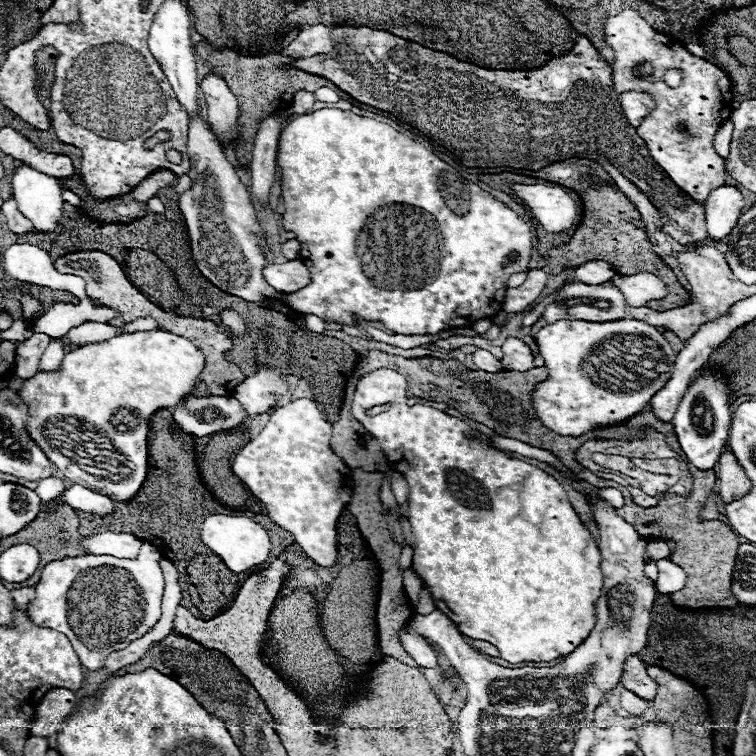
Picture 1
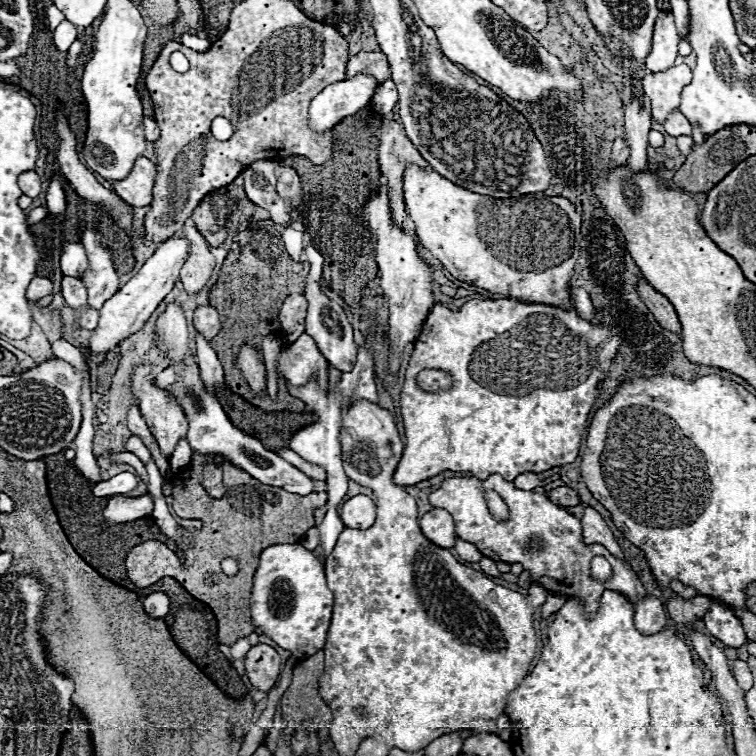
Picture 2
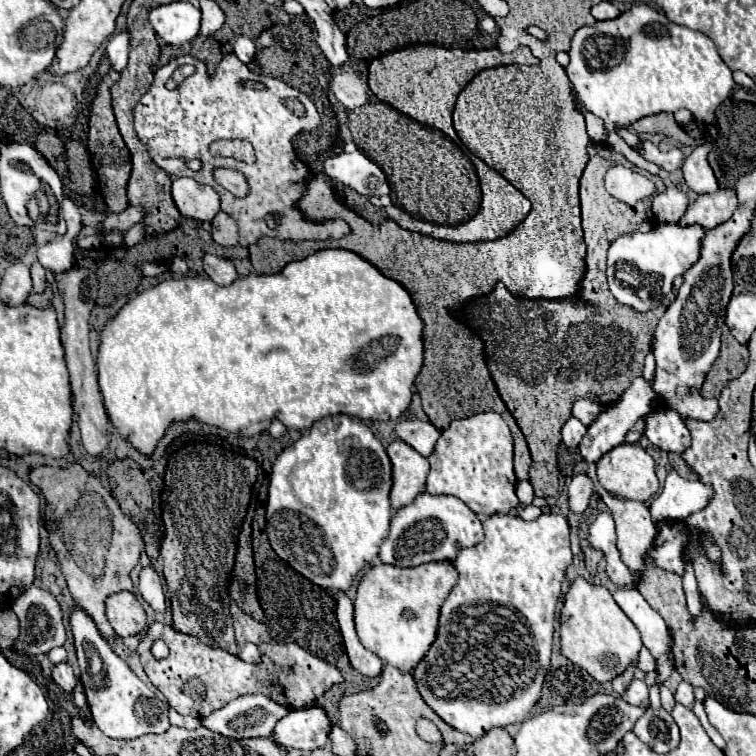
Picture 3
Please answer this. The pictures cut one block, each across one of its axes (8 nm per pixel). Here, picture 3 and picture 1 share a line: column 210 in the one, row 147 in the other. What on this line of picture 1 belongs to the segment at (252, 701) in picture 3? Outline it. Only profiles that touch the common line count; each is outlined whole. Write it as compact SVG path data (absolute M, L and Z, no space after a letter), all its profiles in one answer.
M732 118L724 120L718 130L716 130L716 136L714 136L714 150L720 158L728 158L730 154L730 140L732 140L732 130L734 130L734 122Z

